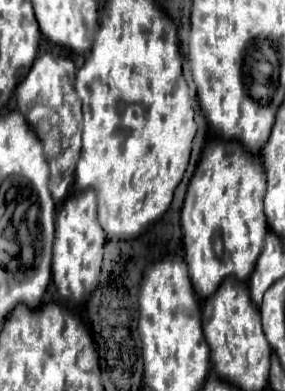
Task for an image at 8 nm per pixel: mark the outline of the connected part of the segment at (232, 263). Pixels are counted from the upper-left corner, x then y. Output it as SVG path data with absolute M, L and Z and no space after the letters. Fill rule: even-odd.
M215 139L205 145L181 211L185 261L199 299L209 299L227 277L241 283L249 281L267 235L263 197L265 169L259 157L249 155L239 143L233 141ZM217 231L223 239L223 251L219 255L213 249L213 235Z

